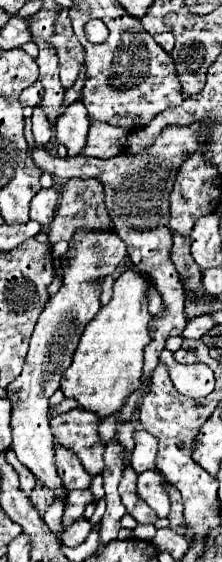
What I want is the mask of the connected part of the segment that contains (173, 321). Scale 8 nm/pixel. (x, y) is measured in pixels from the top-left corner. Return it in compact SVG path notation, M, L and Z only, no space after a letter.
M197 121L190 126L168 126L164 128L158 138L144 148L140 154L128 154L122 152L114 158L100 160L100 158L88 158L88 156L74 156L74 158L62 158L54 160L54 156L48 154L44 148L32 148L32 158L36 160L36 166L44 172L60 178L96 178L104 186L104 192L108 194L106 210L112 216L116 234L124 240L128 248L128 256L134 266L144 272L152 286L162 296L164 312L160 316L152 318L152 342L148 348L144 348L144 374L150 376L150 372L158 364L158 356L164 350L164 342L170 336L180 336L186 318L184 318L184 288L180 282L180 276L170 260L170 248L172 248L172 232L168 228L168 216L170 216L170 204L168 196L172 192L178 166L196 150L196 140L200 134L200 124Z

